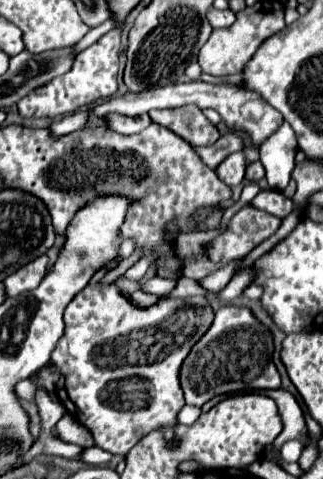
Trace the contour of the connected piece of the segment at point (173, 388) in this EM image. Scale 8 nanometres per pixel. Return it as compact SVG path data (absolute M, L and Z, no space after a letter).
M114 282L85 286L65 310L65 334L51 354L51 362L63 376L67 400L61 402L67 406L67 412L93 434L99 448L115 456L125 456L151 430L171 430L177 424L175 414L185 406L179 384L181 364L195 342L211 328L213 316L215 310L205 296L169 298L149 308L139 308L118 291Z

